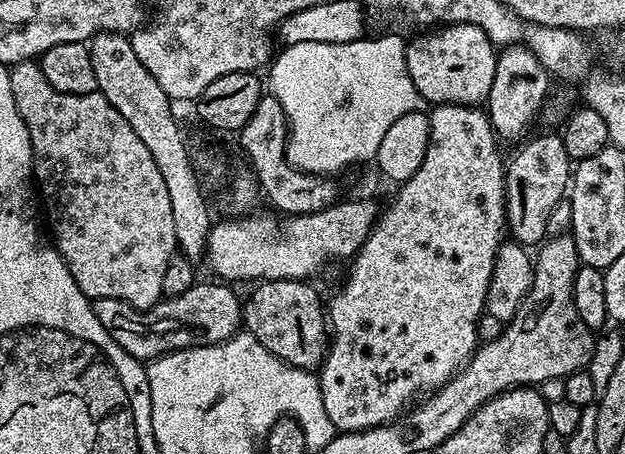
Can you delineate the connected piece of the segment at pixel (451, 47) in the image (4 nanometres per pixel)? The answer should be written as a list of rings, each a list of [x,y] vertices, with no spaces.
[[[464,22],[447,24],[420,34],[423,34],[420,38],[407,42],[407,67],[409,76],[417,92],[423,97],[424,103],[435,106],[479,106],[486,103],[489,88],[493,88],[493,72],[497,57],[496,47],[491,45],[489,36],[485,36],[481,28]]]

